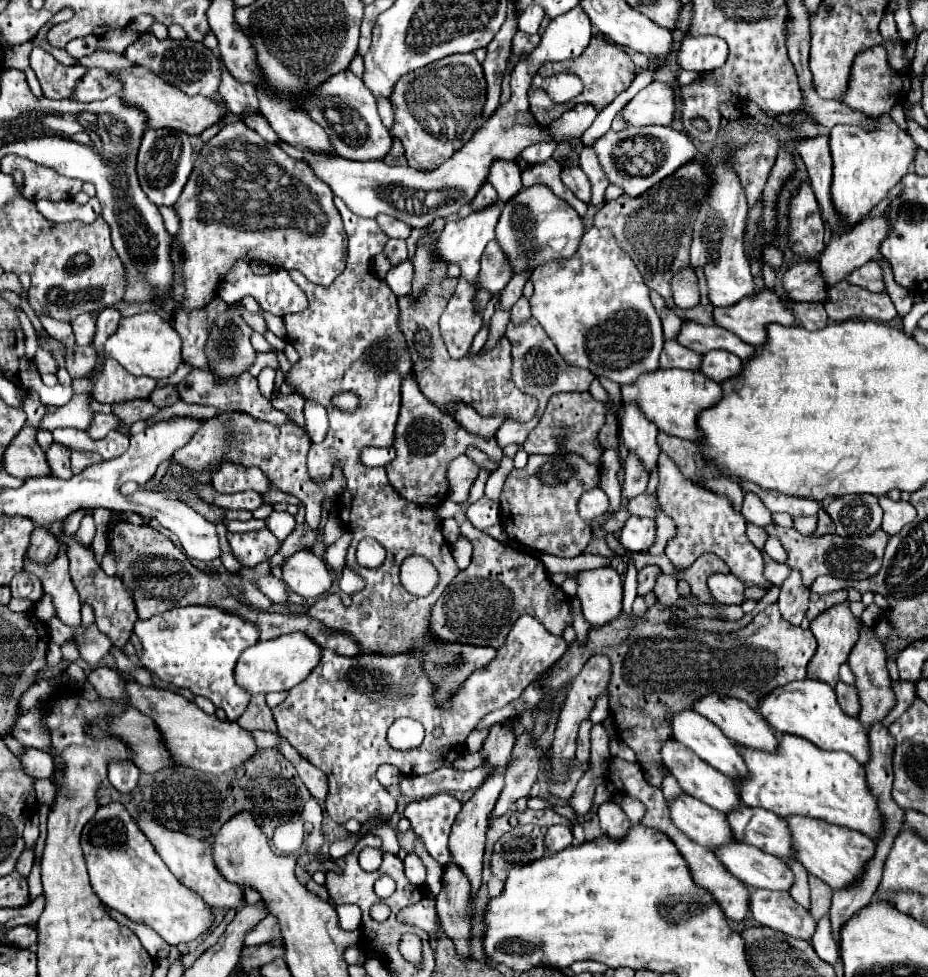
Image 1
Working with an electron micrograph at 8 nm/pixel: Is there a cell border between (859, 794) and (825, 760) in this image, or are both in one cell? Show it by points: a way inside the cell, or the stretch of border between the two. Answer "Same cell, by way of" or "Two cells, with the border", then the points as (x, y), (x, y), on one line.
Same cell, by way of (846, 795), (837, 764)

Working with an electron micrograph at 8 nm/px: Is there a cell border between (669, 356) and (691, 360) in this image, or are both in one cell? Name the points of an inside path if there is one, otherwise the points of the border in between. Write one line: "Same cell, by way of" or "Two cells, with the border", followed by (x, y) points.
Same cell, by way of (679, 351)

